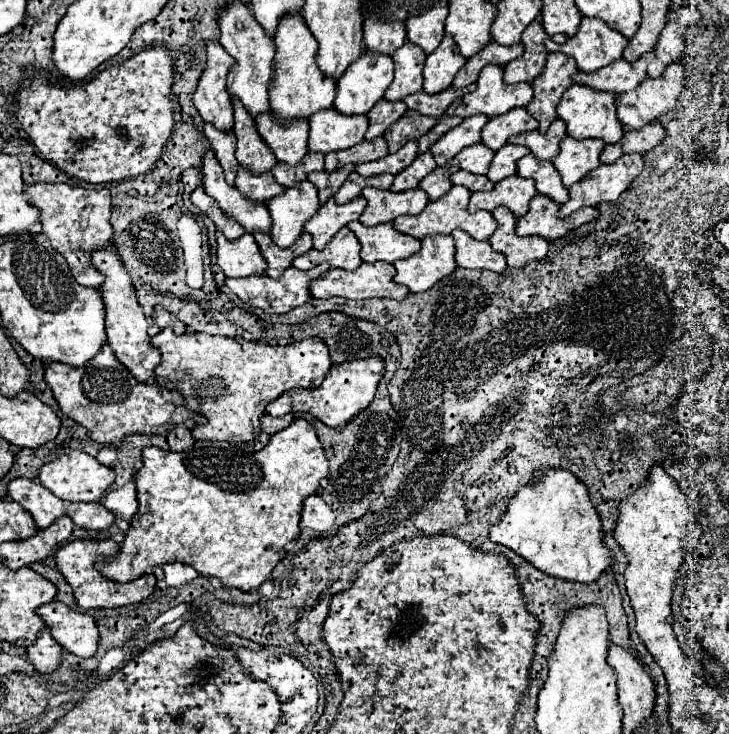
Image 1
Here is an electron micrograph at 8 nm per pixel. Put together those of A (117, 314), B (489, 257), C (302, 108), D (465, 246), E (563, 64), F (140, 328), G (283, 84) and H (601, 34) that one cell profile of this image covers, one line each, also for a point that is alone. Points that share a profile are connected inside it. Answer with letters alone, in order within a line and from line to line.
A F
B D
C G
E
H

